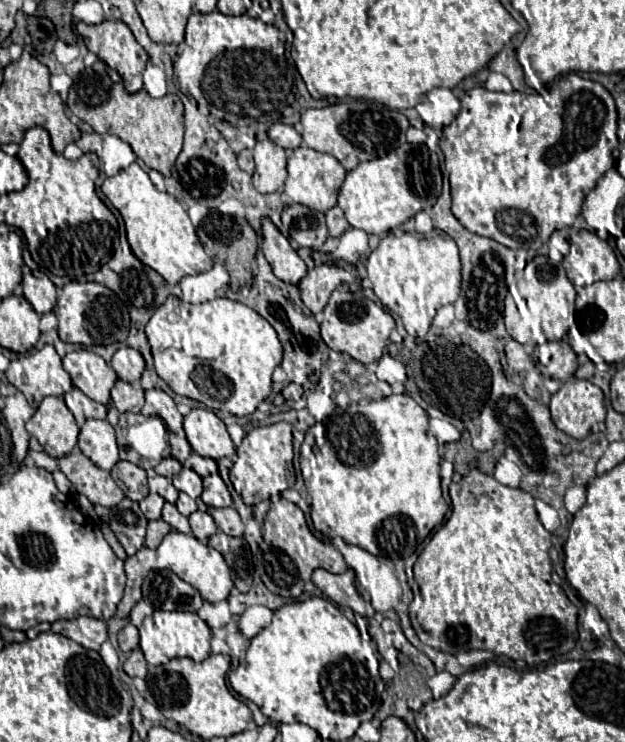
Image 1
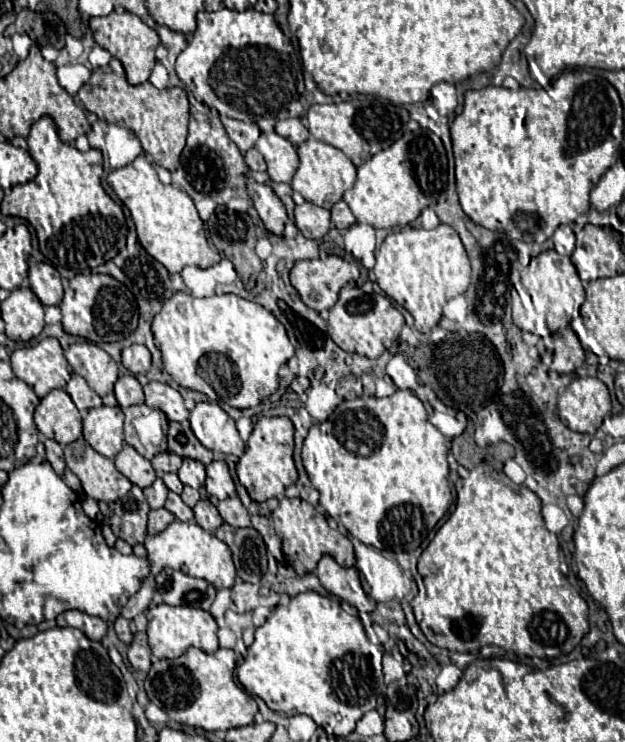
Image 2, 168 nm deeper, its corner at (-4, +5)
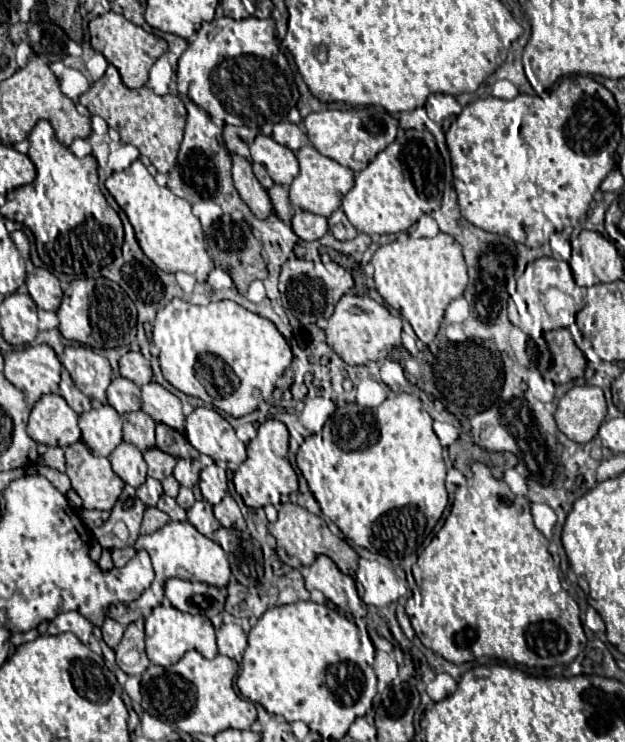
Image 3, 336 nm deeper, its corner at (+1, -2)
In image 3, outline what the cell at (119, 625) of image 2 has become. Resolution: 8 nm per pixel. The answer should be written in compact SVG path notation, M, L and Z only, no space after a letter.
M106 618L104 626L102 626L102 638L104 638L104 642L106 642L112 650L116 650L116 646L120 644L122 634L124 634L124 626L118 624L118 622L112 620L112 618Z

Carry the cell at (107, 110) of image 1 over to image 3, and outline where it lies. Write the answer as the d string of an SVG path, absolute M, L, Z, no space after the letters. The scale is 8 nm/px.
M110 64L106 74L100 80L92 82L90 90L80 96L80 104L86 106L90 114L104 118L106 124L120 134L120 140L136 146L160 174L174 170L186 120L186 108L178 96L156 96L146 86L130 90L122 84L118 70Z

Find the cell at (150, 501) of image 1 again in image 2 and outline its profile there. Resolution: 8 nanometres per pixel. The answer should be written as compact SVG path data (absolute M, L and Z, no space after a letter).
M157 477L157 479L153 481L153 485L149 485L149 487L143 489L143 493L145 493L145 497L147 497L149 507L151 507L151 509L159 509L159 507L165 505L165 499L167 499L169 489L167 489L167 485L161 481L161 477Z

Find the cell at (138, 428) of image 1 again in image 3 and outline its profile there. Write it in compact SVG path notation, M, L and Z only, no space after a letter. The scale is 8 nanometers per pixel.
M142 410L128 412L122 416L124 422L124 440L134 444L140 452L154 448L154 428L156 422Z

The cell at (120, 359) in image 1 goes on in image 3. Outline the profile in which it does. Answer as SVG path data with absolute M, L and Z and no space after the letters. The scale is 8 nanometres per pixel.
M128 352L120 358L120 374L138 386L144 386L152 380L150 362L140 352Z

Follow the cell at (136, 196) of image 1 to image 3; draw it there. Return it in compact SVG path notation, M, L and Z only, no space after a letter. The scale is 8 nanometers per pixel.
M136 160L122 172L114 172L106 180L108 192L114 196L116 204L126 212L142 252L164 272L188 272L198 282L204 282L214 268L212 258L204 250L204 234L200 220L192 214L190 204L184 198L178 198L168 188L156 184L146 166Z

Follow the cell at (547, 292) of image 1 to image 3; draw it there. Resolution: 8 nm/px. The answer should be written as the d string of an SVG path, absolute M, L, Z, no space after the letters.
M538 258L526 266L526 272L517 280L517 294L513 298L519 319L509 319L530 338L536 340L544 332L568 328L575 323L576 314L582 310L582 290L572 278L568 262L554 258Z

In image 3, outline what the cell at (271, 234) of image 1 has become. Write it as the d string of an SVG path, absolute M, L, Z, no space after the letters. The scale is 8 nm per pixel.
M232 156L232 178L234 188L238 190L240 198L248 204L256 218L270 218L274 214L274 206L268 192L260 186L250 162L242 156Z

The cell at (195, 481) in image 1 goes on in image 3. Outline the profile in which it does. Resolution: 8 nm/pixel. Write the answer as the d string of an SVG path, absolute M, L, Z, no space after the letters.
M178 460L176 468L174 468L174 478L180 482L180 486L184 488L194 488L198 484L198 476L200 476L200 462L198 460Z

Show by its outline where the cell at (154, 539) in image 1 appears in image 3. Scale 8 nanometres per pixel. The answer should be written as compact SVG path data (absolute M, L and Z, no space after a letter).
M146 508L144 520L142 520L142 528L140 528L140 534L154 534L158 528L166 526L168 522L170 522L168 514L160 512L158 508Z

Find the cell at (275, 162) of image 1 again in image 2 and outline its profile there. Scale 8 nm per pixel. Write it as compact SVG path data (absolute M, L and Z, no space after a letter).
M261 133L255 147L261 151L261 155L267 161L267 173L271 181L277 183L291 183L297 167L299 157L295 147L281 135L273 133Z

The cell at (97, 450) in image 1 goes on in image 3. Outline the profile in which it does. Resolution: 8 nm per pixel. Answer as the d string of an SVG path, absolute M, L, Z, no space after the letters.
M104 404L98 410L82 412L80 430L82 442L96 456L110 456L114 448L122 442L122 420L110 404Z

